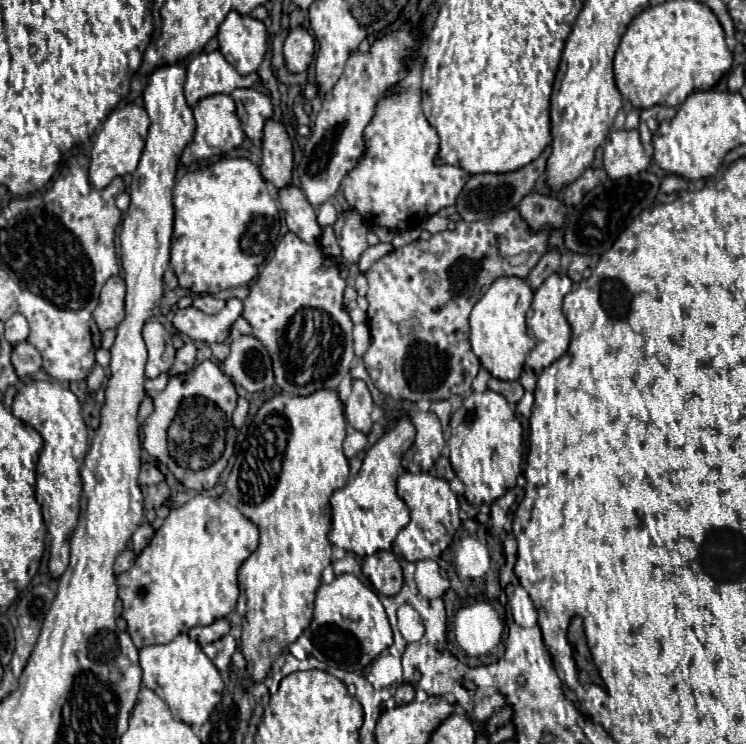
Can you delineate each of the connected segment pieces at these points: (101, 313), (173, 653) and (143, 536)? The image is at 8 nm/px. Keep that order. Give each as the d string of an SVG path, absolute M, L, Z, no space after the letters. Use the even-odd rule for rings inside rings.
M112 276L104 284L100 292L100 304L94 310L94 320L102 332L108 328L116 328L124 320L124 296L126 296L124 280L120 276Z
M186 634L176 636L170 644L144 646L140 650L140 666L144 672L142 684L154 690L168 704L170 712L184 724L202 726L210 718L216 704L222 700L224 682L218 668Z
M144 522L136 532L134 532L134 536L132 536L132 544L134 544L134 552L136 554L140 554L146 546L148 546L148 542L152 540L152 536L154 536L154 530L152 530L152 526L148 524L148 522Z

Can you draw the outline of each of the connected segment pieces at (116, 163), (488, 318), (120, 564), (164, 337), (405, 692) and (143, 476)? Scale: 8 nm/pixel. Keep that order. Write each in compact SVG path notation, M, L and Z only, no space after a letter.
M126 104L120 110L112 110L108 118L102 124L102 130L96 136L96 142L92 146L92 156L90 156L90 182L96 188L108 186L116 176L132 174L138 166L144 140L148 134L150 118L142 106L136 104Z
M498 278L480 298L470 316L470 344L480 364L498 380L518 380L528 352L536 346L526 330L526 312L532 304L532 288L522 278Z
M122 552L118 558L116 558L116 564L114 564L114 574L120 574L120 572L126 572L128 568L132 568L136 560L136 554L134 552Z
M148 320L142 328L142 338L148 348L148 362L146 362L146 378L156 378L162 372L168 372L172 366L174 352L170 332L158 322Z
M402 684L402 686L396 690L394 700L396 700L398 706L412 702L412 700L414 700L414 686L412 686L412 684Z
M146 462L146 464L142 464L142 470L140 470L140 478L138 478L138 482L142 484L142 486L152 486L152 484L160 484L164 480L164 474L156 468L156 464L152 464L152 462Z

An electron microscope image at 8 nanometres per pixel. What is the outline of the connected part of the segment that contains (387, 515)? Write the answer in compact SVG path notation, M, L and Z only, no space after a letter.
M410 416L398 418L394 428L384 432L382 438L366 452L358 476L332 494L330 542L334 546L354 552L356 556L370 556L372 552L392 548L396 534L410 522L410 510L396 494L396 480L401 470L402 454L412 446L414 438L416 428Z

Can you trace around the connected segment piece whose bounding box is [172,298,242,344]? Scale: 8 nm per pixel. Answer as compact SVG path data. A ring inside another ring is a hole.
M230 298L226 306L214 316L194 306L188 306L184 310L178 310L172 322L184 336L192 340L202 340L206 344L214 344L214 342L224 342L228 338L238 316L242 316L242 300Z

